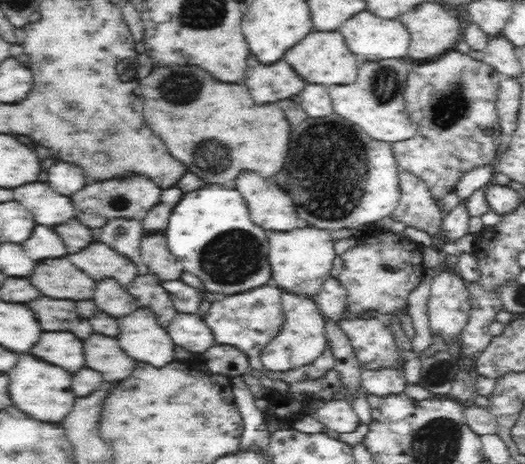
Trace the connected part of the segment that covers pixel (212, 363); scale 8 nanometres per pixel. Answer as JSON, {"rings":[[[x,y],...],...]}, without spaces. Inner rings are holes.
{"rings":[[[216,344],[203,353],[208,369],[230,379],[251,372],[251,362],[248,353],[239,347]]]}

